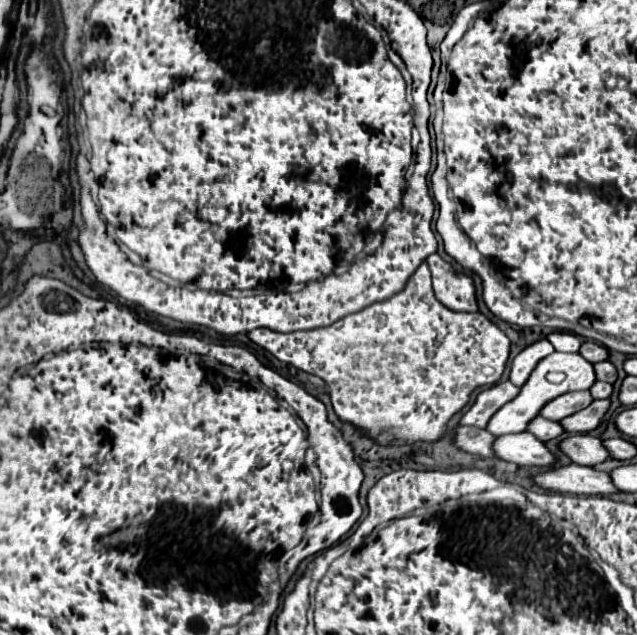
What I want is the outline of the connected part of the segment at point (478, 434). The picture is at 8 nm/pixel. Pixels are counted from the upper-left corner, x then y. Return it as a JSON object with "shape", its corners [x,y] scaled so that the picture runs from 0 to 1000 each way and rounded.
{"shape":[[[719,671],[713,677],[716,706],[735,715],[747,715],[757,721],[776,721],[776,712],[769,709],[769,696],[776,696],[776,687],[766,677],[744,674],[744,671]]]}

